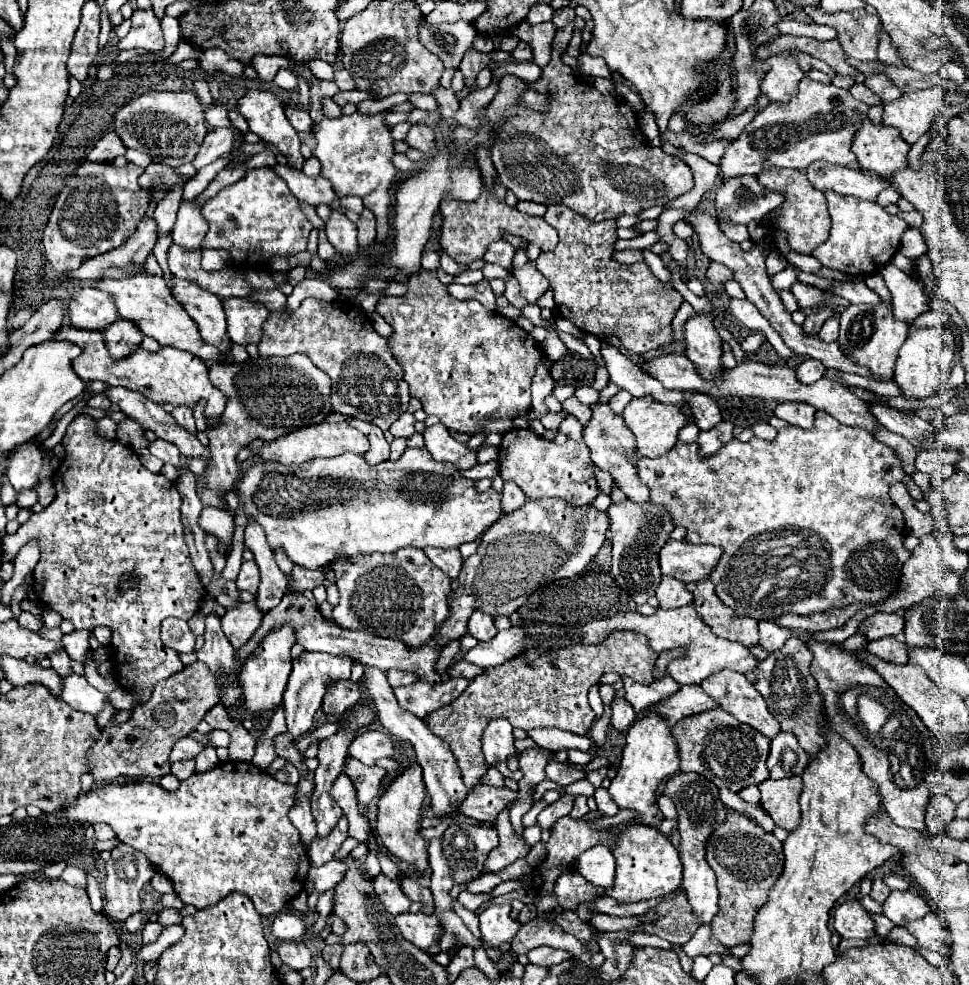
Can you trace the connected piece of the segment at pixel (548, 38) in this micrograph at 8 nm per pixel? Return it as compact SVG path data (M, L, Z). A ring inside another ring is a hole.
M523 21L523 23L519 23L519 27L515 27L513 35L517 35L527 45L531 45L533 61L539 67L545 67L551 59L551 43L553 43L555 29L557 27L551 21L539 23L539 25L529 25L527 21Z

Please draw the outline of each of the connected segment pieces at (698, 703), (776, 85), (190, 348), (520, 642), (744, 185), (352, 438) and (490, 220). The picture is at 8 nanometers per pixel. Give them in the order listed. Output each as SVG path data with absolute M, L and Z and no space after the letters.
M683 685L673 697L657 703L655 713L659 713L669 727L673 727L679 719L709 711L713 707L717 707L717 703L707 693L703 693L699 685Z
M777 53L767 59L771 71L761 83L761 93L769 97L771 103L789 103L797 95L797 83L803 79L803 71L789 53Z
M143 269L139 275L129 275L127 279L105 279L99 283L99 291L107 291L107 295L113 297L119 319L127 319L135 323L135 327L139 327L139 331L145 337L155 339L161 347L169 345L169 347L193 353L201 357L203 361L221 359L219 351L201 339L197 325L191 321L187 311L171 295L163 277L153 277Z
M511 627L507 631L499 631L497 637L493 637L487 643L479 643L475 649L465 653L465 659L469 663L481 665L481 667L495 667L501 665L517 655L521 655L527 649L527 639L531 633L527 633L525 627Z
M739 175L721 183L715 195L717 213L725 213L733 223L747 225L765 213L781 207L785 195L763 187L757 177Z
M321 423L321 425L311 425L311 427L291 431L283 435L281 439L265 443L261 449L261 457L265 457L267 461L291 465L291 463L305 463L315 457L335 457L335 455L343 455L349 451L357 455L365 455L367 447L369 447L367 437L355 427L351 427L349 423Z
M495 183L491 191L487 187L483 187L483 193L475 203L459 203L459 201L447 199L441 205L441 215L443 215L441 247L449 257L453 257L461 265L469 265L471 261L483 259L487 245L491 241L501 239L503 233L513 233L513 235L517 235L529 243L535 243L541 247L541 251L553 251L555 249L557 231L543 217L519 213L517 209L509 207L505 203L505 191L507 189L503 189L499 183Z

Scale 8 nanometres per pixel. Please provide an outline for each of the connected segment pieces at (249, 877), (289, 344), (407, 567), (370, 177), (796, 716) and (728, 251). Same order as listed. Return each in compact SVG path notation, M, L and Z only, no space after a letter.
M227 761L227 763L221 763L219 767L215 769L209 769L205 773L195 773L191 775L187 781L183 781L179 785L177 791L165 791L161 785L155 785L155 783L129 783L129 785L105 785L105 787L97 787L93 791L89 791L87 795L81 793L77 803L73 807L65 807L63 815L67 819L75 819L75 821L87 821L91 825L95 823L107 823L109 827L113 827L117 839L121 843L127 843L131 845L133 849L145 853L145 857L151 861L151 865L155 869L159 869L159 873L163 873L169 881L173 881L173 887L175 887L175 895L185 903L185 905L193 905L197 909L203 909L203 907L211 907L215 903L219 903L219 899L225 899L229 893L233 891L241 891L245 895L251 897L251 901L255 903L255 909L261 913L261 915L273 915L273 913L279 913L283 909L285 903L289 903L293 897L297 897L303 887L305 887L305 879L307 879L307 871L311 867L309 859L307 859L307 847L301 843L301 835L299 831L293 827L293 823L289 821L289 809L295 805L295 797L297 797L297 787L295 785L285 785L277 779L273 779L269 773L261 771L259 767L255 767L253 763L243 763L243 761Z
M305 299L301 307L295 313L271 313L267 317L267 323L263 323L263 337L259 341L259 355L261 357L287 357L293 353L307 355L321 371L325 371L331 381L331 401L333 409L337 413L343 413L347 417L357 417L361 421L375 423L381 431L387 431L393 421L399 419L401 413L407 411L409 405L409 387L403 381L403 369L397 365L397 361L391 355L391 349L387 345L387 339L383 339L373 327L367 317L351 319L343 309L331 307L331 303L319 301L319 299Z
M399 549L391 555L363 555L361 561L345 559L333 563L333 571L341 595L339 605L333 609L333 619L343 629L399 639L411 649L417 649L433 637L449 615L447 597L451 595L451 579L421 549Z
M353 113L349 117L341 115L337 119L329 119L323 117L321 123L317 123L313 127L313 135L317 139L317 145L313 147L313 157L317 157L321 161L321 175L325 179L331 181L333 191L337 197L347 197L347 195L357 195L363 199L363 205L367 209L371 209L377 217L377 241L385 241L389 235L389 209L391 209L391 201L393 201L393 191L395 191L395 183L397 183L397 169L393 165L393 137L391 131L387 127L387 123L383 121L385 113L377 113L377 115L361 115L361 113Z
M791 637L779 651L773 651L767 659L757 663L755 687L767 701L771 715L781 723L781 731L789 731L797 735L801 747L813 757L825 745L825 737L821 735L821 725L819 725L823 699L819 695L815 679L809 673L811 659L813 655L809 647L801 639Z
M691 211L687 217L685 217L687 223L693 225L693 229L697 231L699 239L701 239L701 251L711 259L711 261L717 261L717 263L723 263L725 267L729 267L733 271L733 279L741 285L741 289L745 291L747 299L761 311L761 315L771 323L771 327L781 335L783 343L793 351L793 353L799 353L799 355L807 355L807 357L813 357L813 359L819 359L825 367L831 367L831 369L839 369L839 371L847 371L847 373L855 373L855 375L861 375L861 377L867 377L871 379L871 371L867 371L867 367L859 367L853 359L847 359L847 355L843 355L843 351L839 351L839 343L833 341L833 343L823 343L817 335L803 335L801 331L801 325L795 325L793 319L791 319L791 313L785 311L783 307L783 301L779 299L777 291L773 289L771 281L769 281L769 275L765 271L765 259L769 255L769 247L767 245L755 245L751 251L743 251L739 247L739 243L735 241L729 241L719 225L715 223L713 217L709 217L707 213L699 213L699 211Z

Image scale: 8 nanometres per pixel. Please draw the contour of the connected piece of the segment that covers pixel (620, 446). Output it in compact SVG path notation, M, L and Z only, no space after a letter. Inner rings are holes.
M607 403L591 405L591 411L593 411L593 415L591 415L589 423L583 427L583 441L591 449L591 461L597 463L603 471L609 471L613 475L613 479L619 483L621 491L629 499L633 499L635 503L649 501L649 489L637 477L637 465L627 459L627 455L635 447L635 437L631 435L629 427L625 427L623 419L619 415L615 415Z

